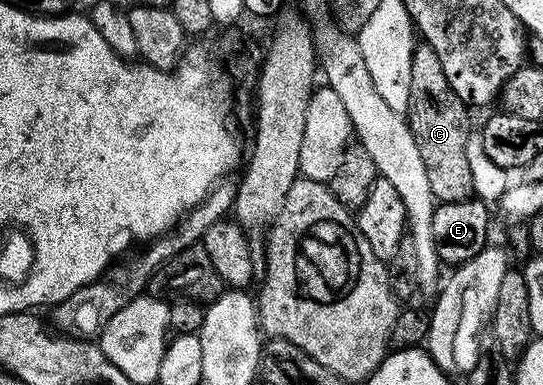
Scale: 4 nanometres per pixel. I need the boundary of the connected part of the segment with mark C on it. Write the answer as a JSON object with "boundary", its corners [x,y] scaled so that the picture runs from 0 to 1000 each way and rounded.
{"boundary":[[[770,114],[757,158],[757,234],[751,236],[748,301],[799,519],[845,525],[862,519],[871,504],[871,470],[864,436],[858,366],[866,356],[864,278],[845,257],[823,210],[816,169],[801,132],[786,114]]]}

